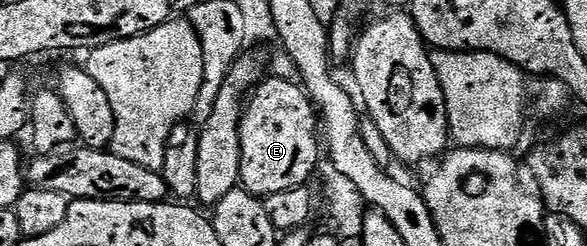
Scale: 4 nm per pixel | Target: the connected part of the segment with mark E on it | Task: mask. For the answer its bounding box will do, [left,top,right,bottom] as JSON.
[240,77,322,199]

